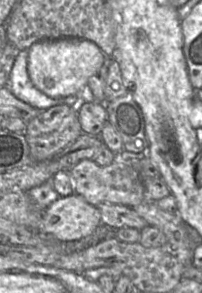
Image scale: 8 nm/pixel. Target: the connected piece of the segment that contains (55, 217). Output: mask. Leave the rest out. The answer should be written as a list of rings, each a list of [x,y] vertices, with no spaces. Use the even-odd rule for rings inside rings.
[[[73,193],[65,197],[60,196],[43,211],[40,232],[52,235],[60,242],[76,242],[90,237],[101,224],[98,207],[87,202],[83,196]]]

